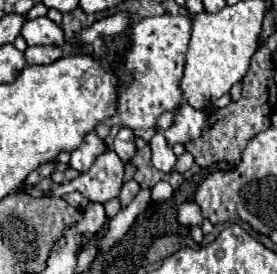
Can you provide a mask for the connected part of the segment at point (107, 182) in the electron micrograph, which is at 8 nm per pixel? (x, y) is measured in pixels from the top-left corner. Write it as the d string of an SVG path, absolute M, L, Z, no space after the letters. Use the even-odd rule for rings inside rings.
M108 150L108 152L100 154L94 160L94 164L92 164L92 168L88 172L80 174L72 182L58 184L56 188L50 188L46 192L46 196L60 198L60 196L64 196L68 192L78 190L86 198L90 198L92 202L104 204L106 200L116 198L120 194L122 176L124 176L124 164L122 164L122 160L116 156L116 152Z

